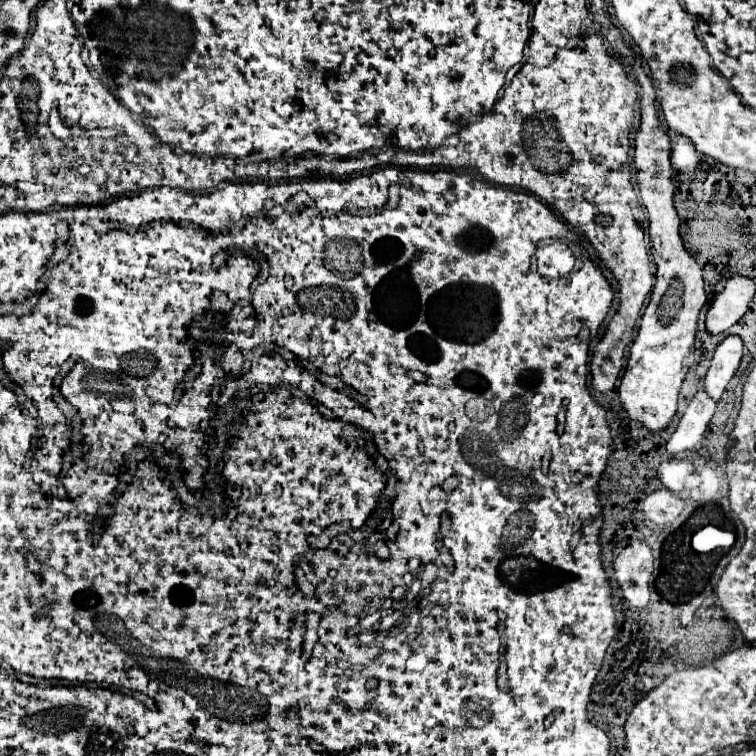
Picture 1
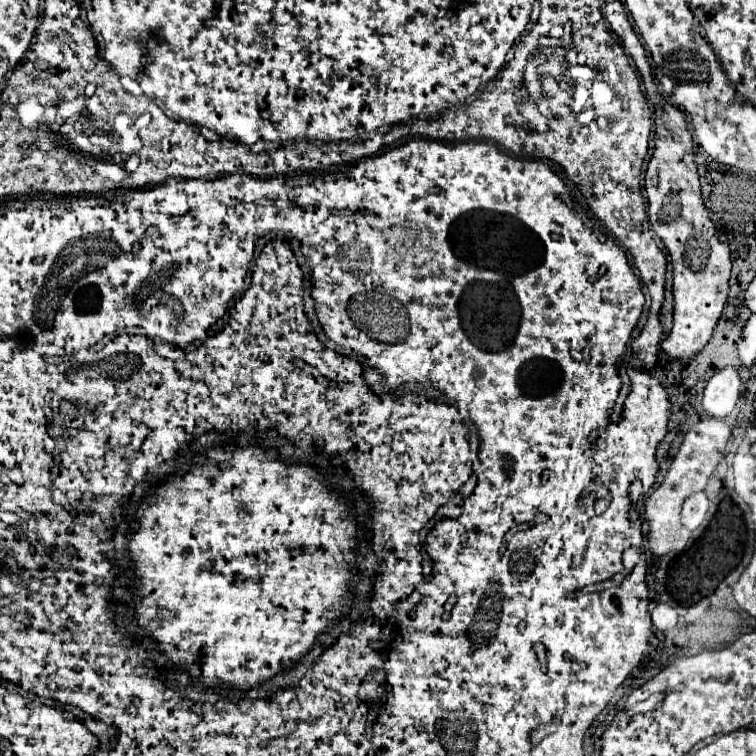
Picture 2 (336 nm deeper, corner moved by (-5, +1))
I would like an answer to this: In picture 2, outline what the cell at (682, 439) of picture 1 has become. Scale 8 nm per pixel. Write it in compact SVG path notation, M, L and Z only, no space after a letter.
M734 367L720 369L708 381L708 387L704 391L704 399L702 399L704 411L710 417L726 417L736 407L740 393L742 393L740 373Z

